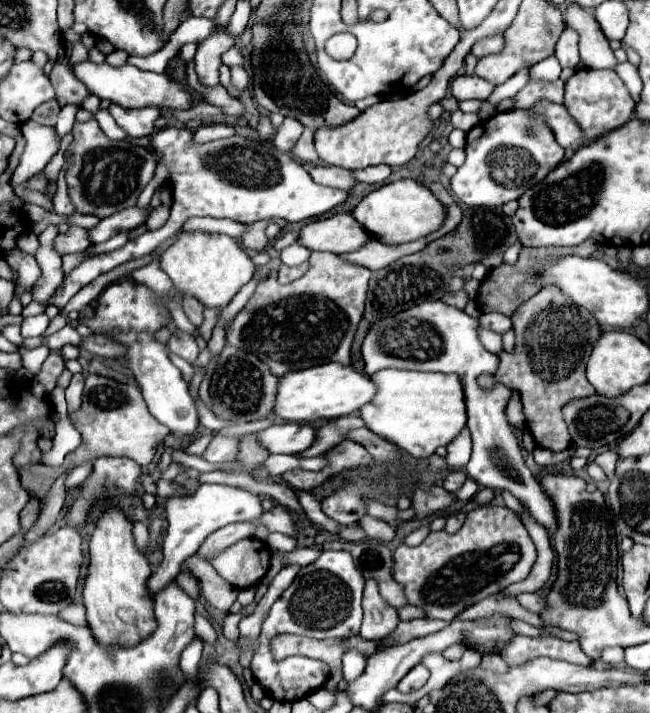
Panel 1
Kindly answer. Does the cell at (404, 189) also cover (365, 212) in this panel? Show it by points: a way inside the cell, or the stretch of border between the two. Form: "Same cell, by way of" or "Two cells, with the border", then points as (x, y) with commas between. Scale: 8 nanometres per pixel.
Same cell, by way of (366, 213)

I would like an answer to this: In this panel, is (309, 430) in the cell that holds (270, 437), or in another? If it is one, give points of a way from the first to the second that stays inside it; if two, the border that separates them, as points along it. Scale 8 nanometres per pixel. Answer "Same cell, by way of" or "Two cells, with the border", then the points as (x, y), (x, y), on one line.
Same cell, by way of (288, 445)

